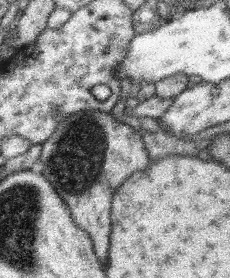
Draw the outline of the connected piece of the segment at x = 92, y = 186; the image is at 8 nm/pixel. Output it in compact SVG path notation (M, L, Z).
M99 110L80 111L63 118L57 126L59 133L52 135L43 143L43 151L40 160L33 166L33 172L42 174L52 185L56 186L56 193L63 196L76 224L80 224L96 244L96 254L100 260L108 262L108 250L110 250L110 234L112 234L112 198L114 190L120 188L128 177L134 172L146 171L152 162L150 152L147 149L143 134L132 125L117 119L113 113L105 113Z

